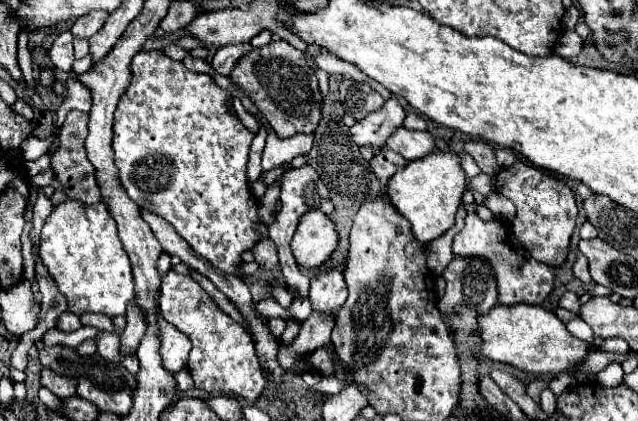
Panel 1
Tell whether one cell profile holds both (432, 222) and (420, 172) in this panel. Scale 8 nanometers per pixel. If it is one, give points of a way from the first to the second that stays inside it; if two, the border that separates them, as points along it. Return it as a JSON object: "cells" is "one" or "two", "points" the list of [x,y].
{"cells":"one","points":[[428,195]]}

